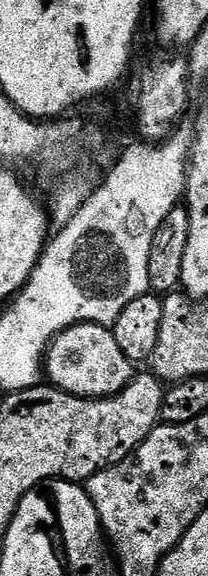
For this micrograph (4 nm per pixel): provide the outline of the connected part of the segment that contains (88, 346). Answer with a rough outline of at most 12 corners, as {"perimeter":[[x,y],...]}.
{"perimeter":[[83,322],[48,347],[51,385],[113,398],[134,364],[111,329]]}

